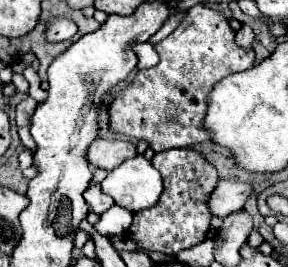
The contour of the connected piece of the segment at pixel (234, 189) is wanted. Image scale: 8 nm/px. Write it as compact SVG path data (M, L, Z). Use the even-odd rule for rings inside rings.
M238 178L220 180L208 198L208 206L214 216L228 216L232 212L240 212L252 192L252 182L240 182Z

